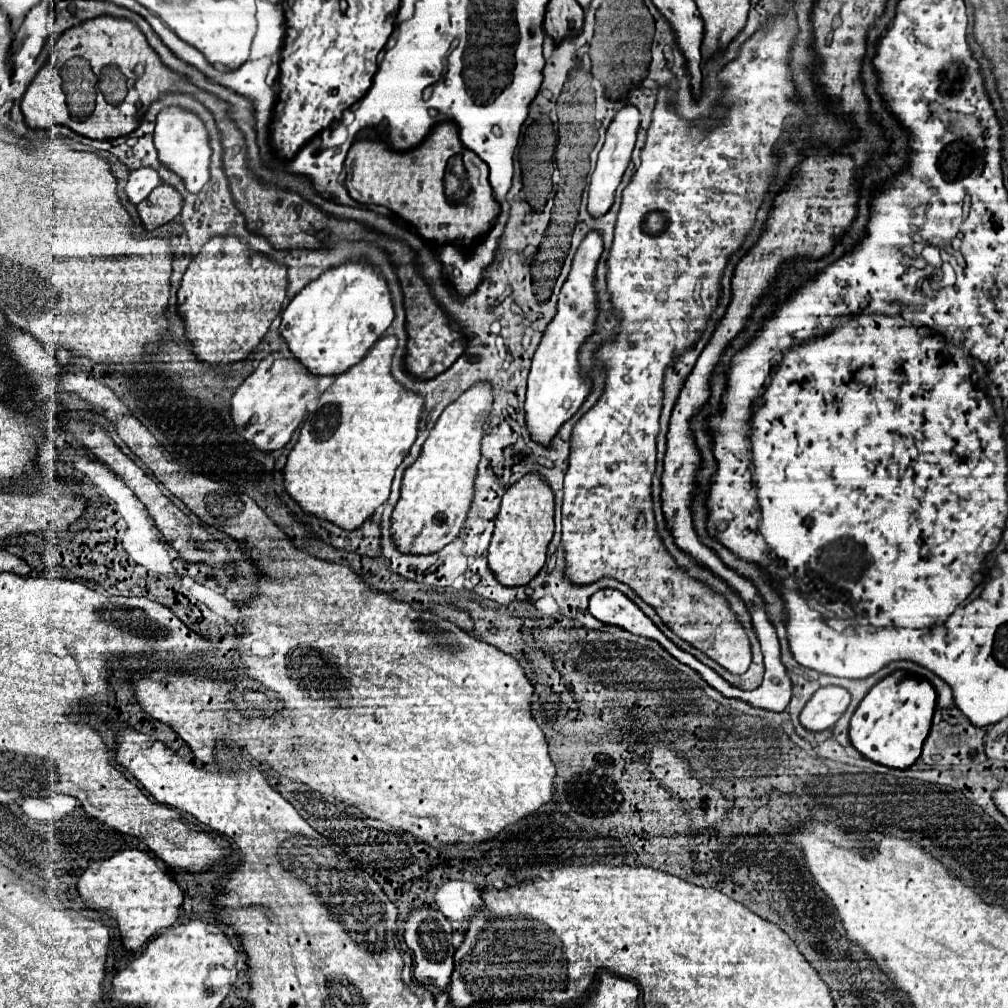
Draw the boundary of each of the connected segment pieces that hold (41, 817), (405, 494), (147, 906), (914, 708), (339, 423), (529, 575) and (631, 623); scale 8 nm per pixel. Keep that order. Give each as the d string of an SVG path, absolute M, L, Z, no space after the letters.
M64 794L48 797L27 797L22 801L22 812L38 822L59 820L72 813L76 800Z
M480 380L444 408L422 446L420 458L404 472L402 494L392 512L392 538L406 554L430 554L452 542L472 506L484 424L492 410L492 384Z
M136 848L122 850L106 860L90 862L78 880L78 894L88 908L104 910L118 922L126 950L138 950L152 936L172 926L180 916L180 906L184 900L184 892L156 864L156 858Z
M896 670L880 680L856 708L850 720L850 742L862 756L878 764L908 768L920 756L922 744L930 732L934 708L936 690L932 688L932 684L922 684L918 678Z
M384 334L384 336L376 342L376 346L368 352L368 356L364 356L364 360L360 360L360 364L354 364L348 372L336 376L334 384L320 396L320 400L318 400L318 410L312 412L312 414L308 414L310 420L304 422L304 426L302 426L302 430L300 430L300 438L298 438L296 446L292 448L292 452L290 452L290 456L288 456L288 462L286 462L286 468L284 468L284 484L286 484L288 494L290 494L306 512L310 512L310 514L314 514L314 516L318 516L318 518L330 520L330 522L342 526L344 530L354 530L354 528L358 528L364 520L368 520L368 518L374 514L374 510L376 510L382 502L388 500L388 496L390 496L390 484L392 484L392 480L394 480L394 472L396 472L396 468L402 464L402 460L408 456L408 452L410 452L410 448L412 448L412 444L416 442L416 436L418 436L420 416L422 416L422 410L424 410L424 396L418 394L418 392L406 390L406 388L392 376L392 370L390 370L390 368L392 368L392 356L394 356L394 352L396 352L396 346L398 346L398 338L396 338L394 334Z
M540 472L524 474L512 484L496 516L494 536L488 548L488 564L496 578L506 586L528 584L546 562L546 548L554 534L554 492Z
M602 588L594 592L594 596L590 598L590 614L604 624L614 624L634 634L658 640L678 660L684 660L684 656L688 656L688 652L684 650L674 650L674 642L666 638L662 630L620 590Z

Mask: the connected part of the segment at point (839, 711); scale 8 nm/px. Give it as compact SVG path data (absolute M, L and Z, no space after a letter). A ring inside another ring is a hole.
M840 686L820 688L800 712L800 724L808 730L828 730L846 712L850 704L850 694Z

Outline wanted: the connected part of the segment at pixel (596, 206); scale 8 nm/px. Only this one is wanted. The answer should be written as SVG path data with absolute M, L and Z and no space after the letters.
M624 102L620 106L620 110L616 112L614 120L610 122L608 130L606 130L606 142L604 142L600 154L598 154L598 162L596 162L596 168L594 168L592 178L590 178L588 212L592 216L602 216L612 206L614 192L616 192L620 180L622 180L622 174L626 172L626 168L630 164L630 156L632 156L632 150L634 150L638 126L640 126L640 112L638 112L638 108L634 104L630 104L630 102Z

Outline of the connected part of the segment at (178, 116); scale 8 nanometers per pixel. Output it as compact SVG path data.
M168 106L162 108L158 118L156 118L156 130L154 130L154 146L158 150L158 160L174 170L178 176L184 178L186 188L194 194L198 194L204 184L208 182L210 174L208 174L208 166L210 166L210 156L212 156L212 148L210 148L210 136L208 130L204 126L204 122L200 120L198 114L194 114L188 108L180 108L180 106Z

